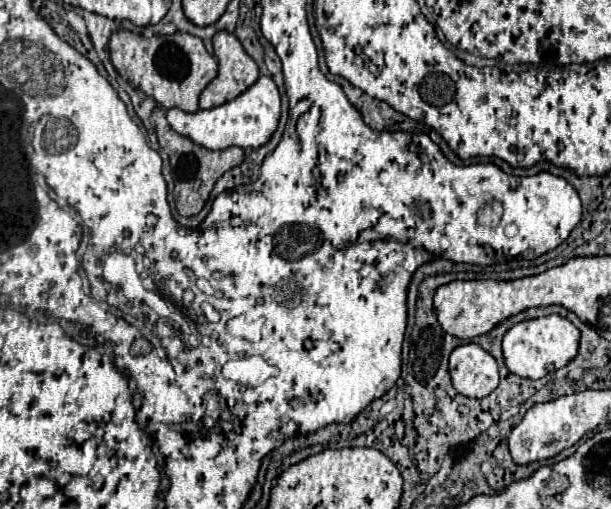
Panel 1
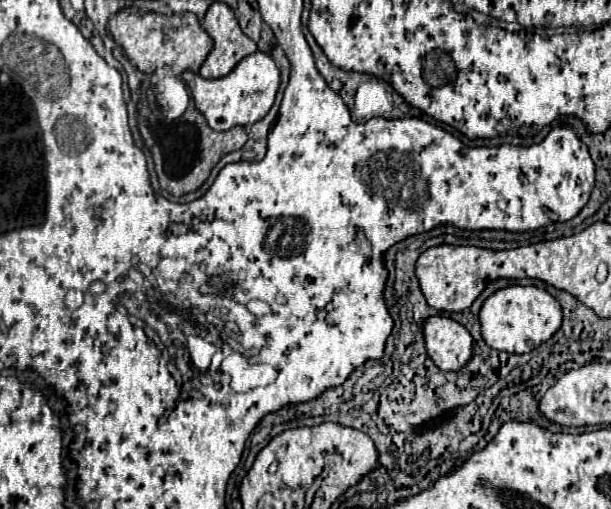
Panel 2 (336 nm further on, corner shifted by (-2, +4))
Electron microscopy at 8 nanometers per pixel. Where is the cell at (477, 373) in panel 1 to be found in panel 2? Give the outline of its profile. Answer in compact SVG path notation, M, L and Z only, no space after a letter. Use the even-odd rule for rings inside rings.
M430 316L422 324L428 356L444 372L458 372L472 358L470 332L448 316Z

